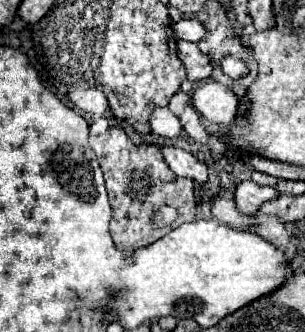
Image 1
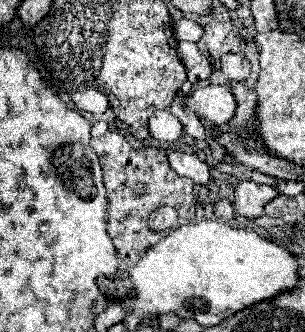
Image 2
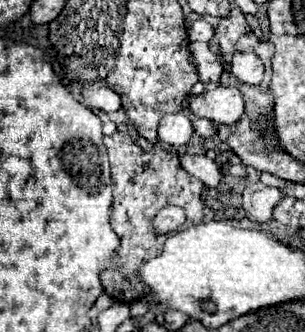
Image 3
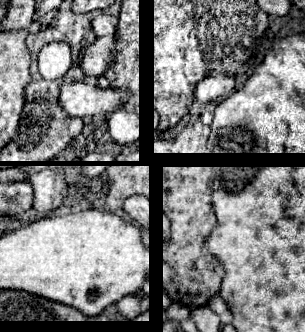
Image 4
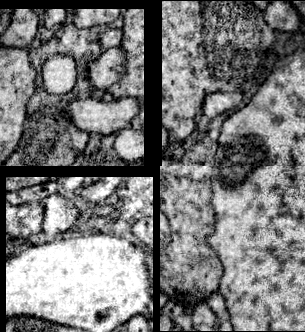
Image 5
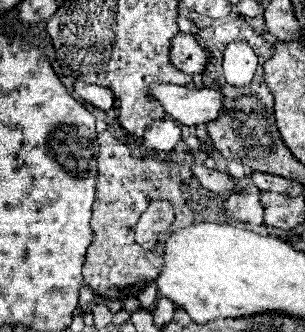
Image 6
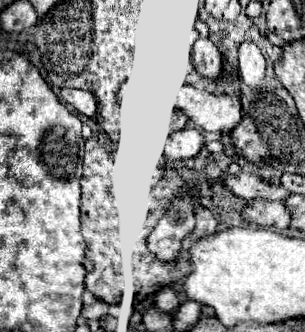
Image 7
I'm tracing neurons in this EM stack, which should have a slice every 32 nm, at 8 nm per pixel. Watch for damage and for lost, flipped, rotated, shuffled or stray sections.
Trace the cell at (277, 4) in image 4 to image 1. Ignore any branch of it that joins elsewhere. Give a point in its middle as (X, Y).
(34, 8)

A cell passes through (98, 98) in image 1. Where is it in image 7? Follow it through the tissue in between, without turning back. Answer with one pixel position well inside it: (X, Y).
(86, 104)

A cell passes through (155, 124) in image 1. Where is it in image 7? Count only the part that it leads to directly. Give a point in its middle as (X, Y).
(186, 143)

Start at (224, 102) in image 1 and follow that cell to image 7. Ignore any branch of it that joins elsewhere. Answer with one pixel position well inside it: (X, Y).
(210, 112)

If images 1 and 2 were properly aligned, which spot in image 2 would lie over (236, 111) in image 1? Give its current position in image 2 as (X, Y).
(236, 111)

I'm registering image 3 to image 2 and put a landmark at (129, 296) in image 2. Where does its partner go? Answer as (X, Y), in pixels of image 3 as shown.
(134, 294)

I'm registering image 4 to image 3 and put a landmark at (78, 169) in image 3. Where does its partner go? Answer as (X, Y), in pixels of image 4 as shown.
(245, 173)

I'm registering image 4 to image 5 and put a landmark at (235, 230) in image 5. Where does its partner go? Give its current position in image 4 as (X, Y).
(238, 233)

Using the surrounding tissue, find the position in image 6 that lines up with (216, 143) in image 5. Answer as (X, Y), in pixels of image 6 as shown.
(97, 135)

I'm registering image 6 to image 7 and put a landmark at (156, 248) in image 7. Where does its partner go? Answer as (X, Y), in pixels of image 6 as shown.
(142, 242)

